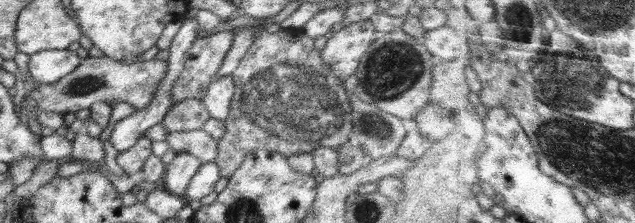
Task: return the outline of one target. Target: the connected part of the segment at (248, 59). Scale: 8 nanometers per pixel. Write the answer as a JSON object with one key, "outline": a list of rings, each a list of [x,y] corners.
{"outline":[[[255,28],[257,34],[253,38],[253,43],[250,48],[246,51],[246,54],[242,57],[240,66],[234,70],[231,75],[234,84],[234,94],[230,103],[230,110],[226,120],[224,121],[226,132],[222,138],[217,141],[217,157],[213,160],[220,169],[222,177],[229,178],[234,174],[234,171],[242,164],[245,156],[250,154],[253,150],[258,148],[266,148],[268,150],[274,150],[283,154],[284,156],[290,156],[298,153],[309,153],[314,147],[330,147],[338,148],[342,147],[342,144],[346,144],[346,140],[350,140],[351,134],[351,107],[348,95],[344,89],[345,80],[336,77],[328,64],[324,63],[321,57],[321,51],[314,48],[314,39],[304,34],[303,29],[280,29],[274,33],[268,33],[266,28]]]}

